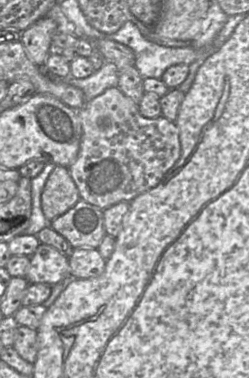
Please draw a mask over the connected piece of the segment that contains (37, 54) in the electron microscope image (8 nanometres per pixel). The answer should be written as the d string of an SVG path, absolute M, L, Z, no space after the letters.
M45 16L28 29L22 31L19 41L23 44L29 60L42 66L52 53L52 41L57 33L56 22Z

